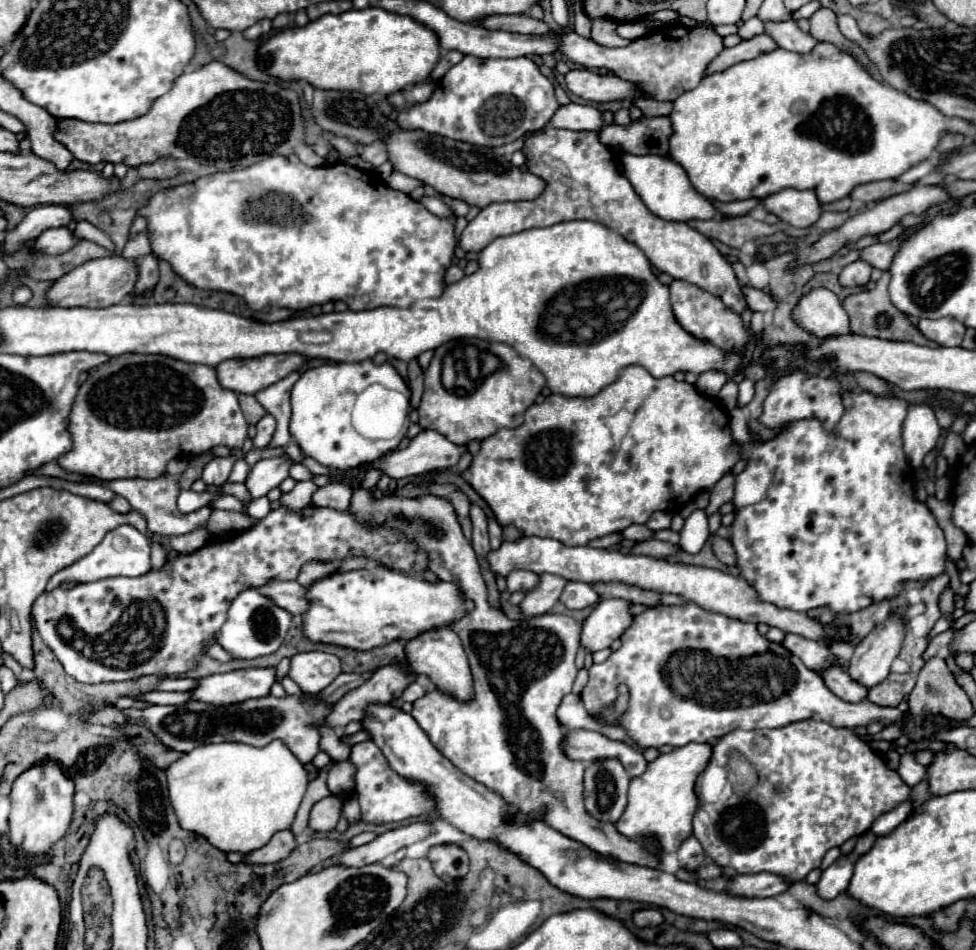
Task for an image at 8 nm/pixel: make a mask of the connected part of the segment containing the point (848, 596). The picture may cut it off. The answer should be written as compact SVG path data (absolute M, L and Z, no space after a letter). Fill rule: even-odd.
M844 392L842 400L844 400L844 416L834 426L834 430L828 432L828 430L824 430L822 422L818 422L818 418L808 418L808 420L792 422L772 440L760 440L750 432L746 412L742 408L734 408L730 412L732 442L738 446L740 458L746 460L746 468L740 474L736 474L736 484L734 484L732 504L734 504L736 518L732 524L732 540L730 542L736 550L736 574L746 578L746 582L750 586L754 586L754 592L758 594L758 598L762 602L770 602L774 606L782 606L782 608L798 610L798 612L826 606L832 616L842 616L842 614L860 612L874 602L882 602L890 596L900 594L904 590L906 580L928 580L928 578L936 578L938 574L944 572L944 564L946 564L944 532L938 526L932 512L926 508L926 504L916 500L914 488L908 478L910 464L902 450L900 428L906 418L908 402L898 396L876 396L870 392Z

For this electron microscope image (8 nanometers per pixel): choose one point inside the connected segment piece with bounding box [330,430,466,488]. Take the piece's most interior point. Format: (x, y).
(429, 451)

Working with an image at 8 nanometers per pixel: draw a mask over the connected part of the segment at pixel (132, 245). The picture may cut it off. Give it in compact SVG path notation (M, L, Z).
M144 231L130 238L122 251L122 256L126 259L136 260L142 254L147 255L152 252L148 232Z

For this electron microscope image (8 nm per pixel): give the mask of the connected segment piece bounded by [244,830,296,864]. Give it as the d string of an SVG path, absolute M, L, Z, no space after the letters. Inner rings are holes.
M282 830L282 832L276 832L264 848L244 854L244 862L246 864L274 864L286 858L294 850L294 846L296 846L296 838L292 836L292 832Z

